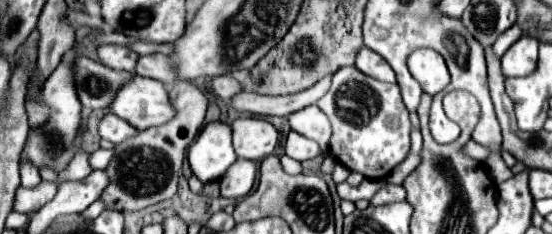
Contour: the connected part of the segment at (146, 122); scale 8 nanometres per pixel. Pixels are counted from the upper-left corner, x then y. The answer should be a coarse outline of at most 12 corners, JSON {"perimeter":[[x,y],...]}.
{"perimeter":[[135,76],[109,112],[137,130],[175,116],[159,80]]}

